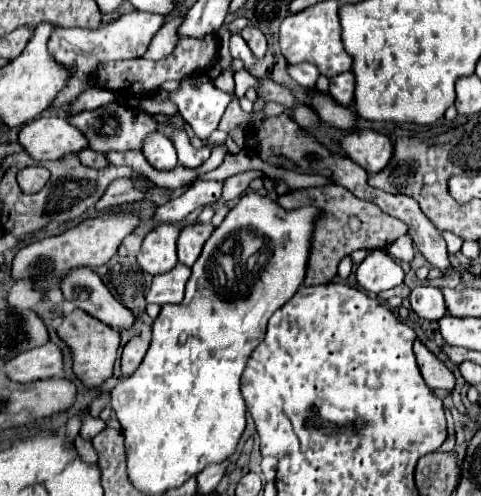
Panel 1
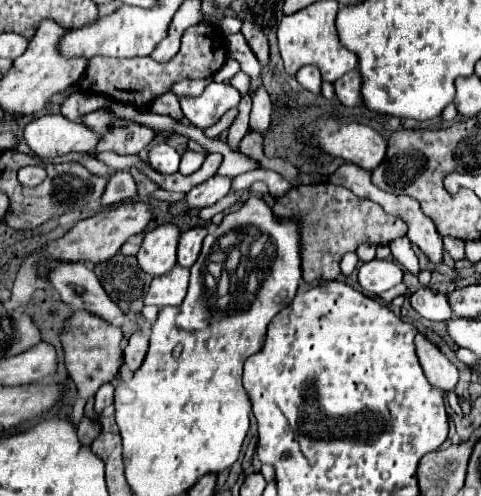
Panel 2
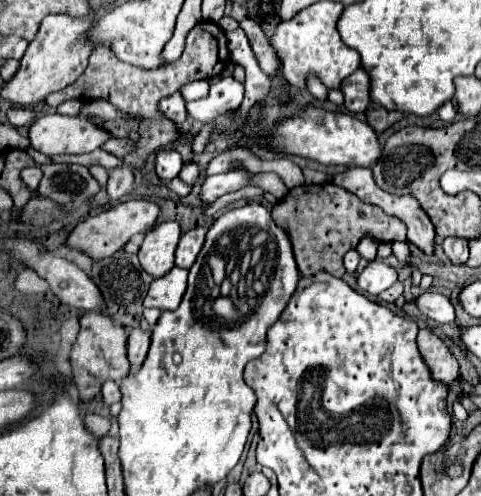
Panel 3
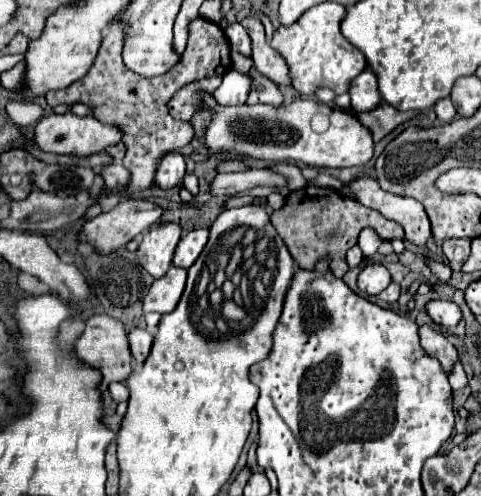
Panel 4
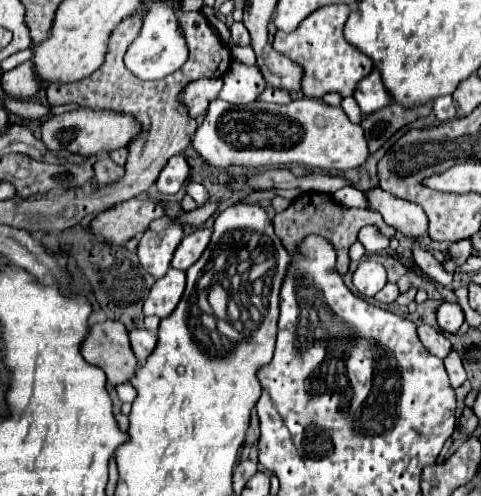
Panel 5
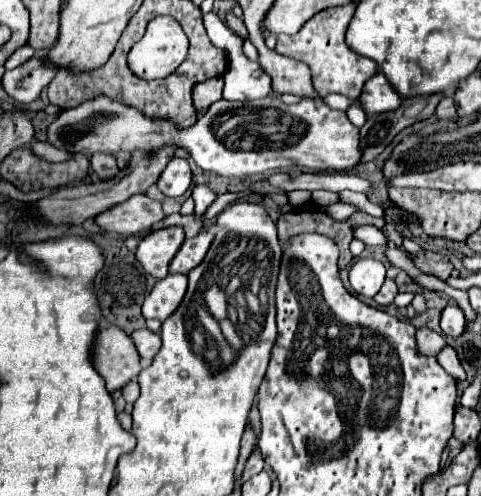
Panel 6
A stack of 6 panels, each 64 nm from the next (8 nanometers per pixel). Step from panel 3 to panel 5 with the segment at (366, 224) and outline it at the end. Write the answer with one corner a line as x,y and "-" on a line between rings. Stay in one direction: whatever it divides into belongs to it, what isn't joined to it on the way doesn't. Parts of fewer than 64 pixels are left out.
308,192
308,194
302,194
288,210
280,212
274,216
274,228
276,228
276,234
278,238
282,240
284,248
294,254
298,244
302,242
302,238
306,234
318,234
318,236
324,236
326,240
330,240
338,252
338,262
336,262
336,268
340,274
346,274
348,272
348,264
350,264
350,258
348,258
348,248
356,242
356,236
358,236
358,230
366,224
374,224
378,226
378,230
392,238
394,236
394,228
384,224
382,216
376,214
376,212
370,212
370,210
360,210
360,208
344,208
340,204
336,204
328,194
318,194
318,192

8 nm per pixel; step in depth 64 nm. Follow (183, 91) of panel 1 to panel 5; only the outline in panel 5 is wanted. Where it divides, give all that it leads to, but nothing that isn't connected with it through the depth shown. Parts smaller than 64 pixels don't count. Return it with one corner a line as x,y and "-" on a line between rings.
232,62
232,68
224,74
224,88
220,98
230,104
248,104
260,96
266,88
266,80
258,66
246,66
242,62

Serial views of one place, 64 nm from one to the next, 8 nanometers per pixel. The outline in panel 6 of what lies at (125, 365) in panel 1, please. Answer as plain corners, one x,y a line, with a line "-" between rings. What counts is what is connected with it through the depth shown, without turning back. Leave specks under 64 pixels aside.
142,328
142,330
136,330
132,332
132,340
138,348
138,354
146,360
146,362
152,362
156,352
160,350
162,346
162,340
160,340
160,334
156,332
150,332
148,328

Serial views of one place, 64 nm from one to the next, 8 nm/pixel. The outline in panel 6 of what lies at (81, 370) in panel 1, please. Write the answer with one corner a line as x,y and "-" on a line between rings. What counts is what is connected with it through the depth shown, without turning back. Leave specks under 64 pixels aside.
102,326
96,336
94,366
106,380
106,390
112,394
122,390
140,374
140,354
132,338
116,326

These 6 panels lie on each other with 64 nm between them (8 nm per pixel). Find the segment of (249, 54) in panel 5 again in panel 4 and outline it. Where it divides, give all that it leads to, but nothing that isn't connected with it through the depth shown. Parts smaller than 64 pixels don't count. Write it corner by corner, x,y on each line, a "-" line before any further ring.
231,51
232,68
238,72
247,73
253,67
251,57
245,57
237,51

